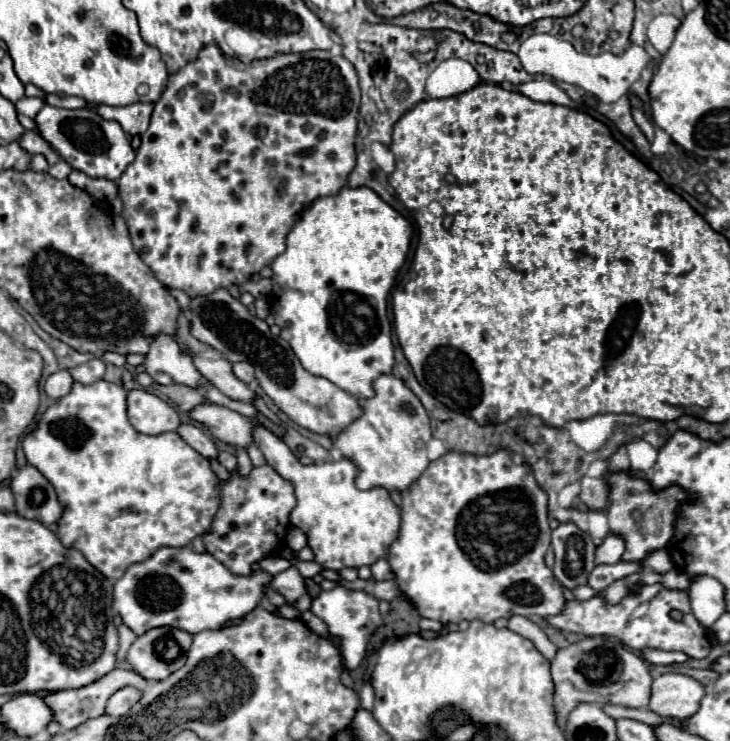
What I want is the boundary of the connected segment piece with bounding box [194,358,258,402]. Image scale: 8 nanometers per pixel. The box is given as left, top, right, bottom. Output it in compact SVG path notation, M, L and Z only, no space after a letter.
M196 358L196 368L198 372L208 378L208 382L212 382L222 394L226 394L232 400L240 400L240 402L252 402L258 394L254 390L250 390L250 386L242 380L238 380L232 372L232 364L224 358L220 360L206 360L206 358Z

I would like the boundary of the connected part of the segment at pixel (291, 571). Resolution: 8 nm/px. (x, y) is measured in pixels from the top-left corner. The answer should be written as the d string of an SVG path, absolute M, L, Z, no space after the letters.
M292 566L292 568L288 568L284 572L278 572L276 576L272 576L270 590L282 594L288 606L294 606L298 602L298 598L306 592L306 580L298 572L298 568Z

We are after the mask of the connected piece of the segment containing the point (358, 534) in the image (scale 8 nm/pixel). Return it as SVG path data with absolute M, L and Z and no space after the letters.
M258 422L252 428L252 440L262 450L266 462L294 484L298 504L292 510L292 524L308 536L308 546L314 550L320 566L328 570L340 570L344 566L360 568L388 556L388 546L398 534L400 510L386 488L358 490L354 484L356 466L348 460L310 466L300 464L292 450Z

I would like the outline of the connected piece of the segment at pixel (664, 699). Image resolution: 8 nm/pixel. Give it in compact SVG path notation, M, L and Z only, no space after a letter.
M662 674L652 684L648 710L668 720L688 720L700 708L704 686L684 674Z

